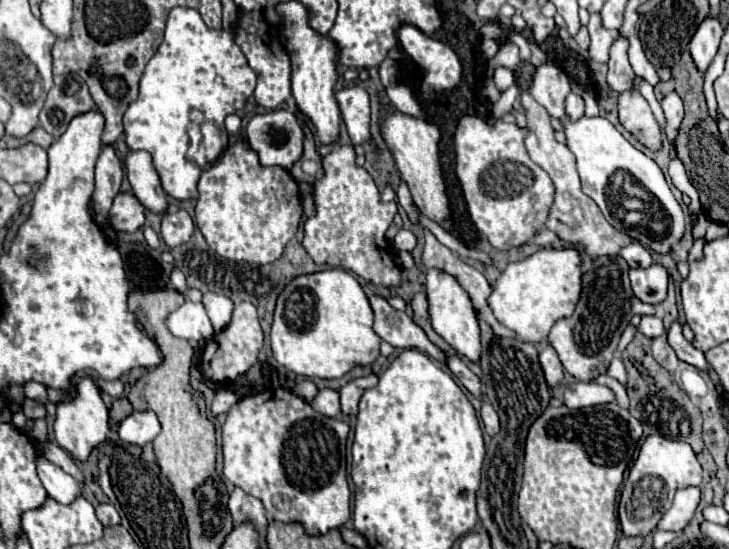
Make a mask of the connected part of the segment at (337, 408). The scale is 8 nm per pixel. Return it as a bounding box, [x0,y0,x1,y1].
[311,389,341,417]

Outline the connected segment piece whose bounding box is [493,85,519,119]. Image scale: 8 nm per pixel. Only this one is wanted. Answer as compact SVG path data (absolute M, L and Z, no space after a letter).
M511 85L511 87L499 97L499 101L493 105L493 113L495 113L497 119L501 119L501 117L505 117L507 113L511 113L517 95L519 95L519 89L517 89L515 85Z

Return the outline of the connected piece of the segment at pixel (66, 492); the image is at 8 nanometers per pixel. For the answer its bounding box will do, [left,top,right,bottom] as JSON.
[35,455,81,505]

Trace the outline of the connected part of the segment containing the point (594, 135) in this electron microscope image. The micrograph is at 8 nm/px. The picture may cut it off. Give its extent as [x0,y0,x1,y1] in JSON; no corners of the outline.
[561,117,685,255]

